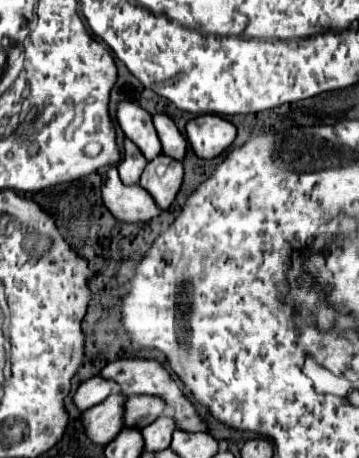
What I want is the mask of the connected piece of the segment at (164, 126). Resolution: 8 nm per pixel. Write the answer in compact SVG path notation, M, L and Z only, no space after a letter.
M154 114L154 128L162 142L162 152L174 160L182 160L186 154L186 138L166 114Z

